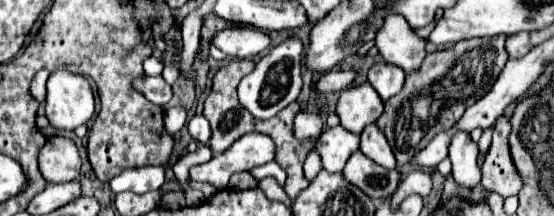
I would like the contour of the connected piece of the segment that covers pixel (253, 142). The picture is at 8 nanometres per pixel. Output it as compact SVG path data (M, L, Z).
M248 133L240 137L228 151L214 155L208 163L190 169L192 181L208 181L216 189L228 189L228 179L236 171L248 171L252 167L274 161L276 145L268 135Z

